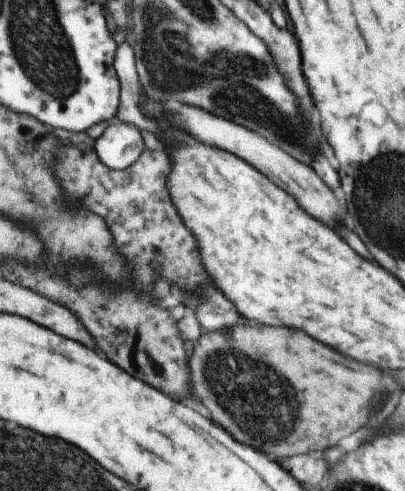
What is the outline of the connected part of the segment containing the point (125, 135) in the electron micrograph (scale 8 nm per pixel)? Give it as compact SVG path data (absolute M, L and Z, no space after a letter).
M121 122L107 127L95 140L93 149L108 167L124 171L141 158L146 148L135 125Z

